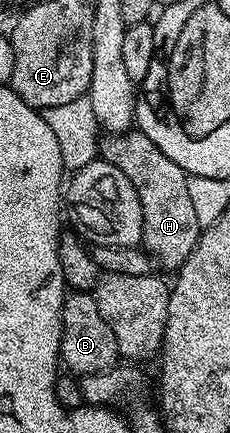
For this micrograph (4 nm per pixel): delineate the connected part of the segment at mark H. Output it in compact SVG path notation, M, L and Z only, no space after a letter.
M139 129L106 134L100 140L99 155L111 165L115 165L115 169L119 169L119 173L123 173L123 177L127 177L127 181L131 181L131 185L135 185L139 205L143 209L141 243L144 250L149 252L158 268L166 267L169 273L176 272L177 268L183 265L183 261L187 261L187 257L191 257L191 249L195 249L203 230L199 225L199 217L195 217L191 193L187 193L189 176L185 174L182 167L175 165L175 161L171 161L171 157L167 157L163 153L163 149L159 149L159 145L155 145L155 141L151 141L151 137L147 137Z

